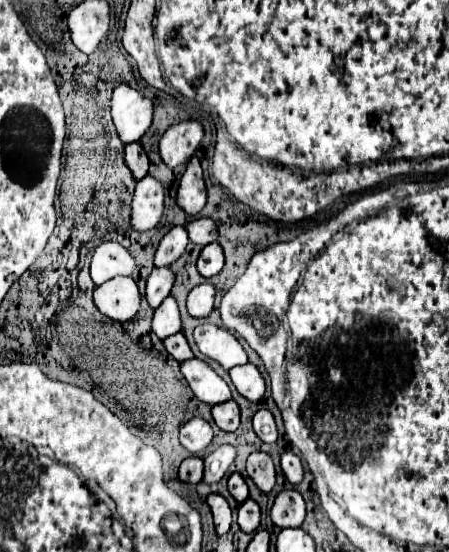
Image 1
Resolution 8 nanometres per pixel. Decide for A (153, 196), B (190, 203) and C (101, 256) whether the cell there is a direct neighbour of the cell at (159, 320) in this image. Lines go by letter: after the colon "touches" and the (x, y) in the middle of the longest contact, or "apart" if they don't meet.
A: apart
B: apart
C: apart

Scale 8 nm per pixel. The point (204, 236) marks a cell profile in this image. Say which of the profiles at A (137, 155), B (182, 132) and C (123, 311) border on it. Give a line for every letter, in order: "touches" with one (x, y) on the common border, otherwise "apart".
A: apart
B: apart
C: apart

